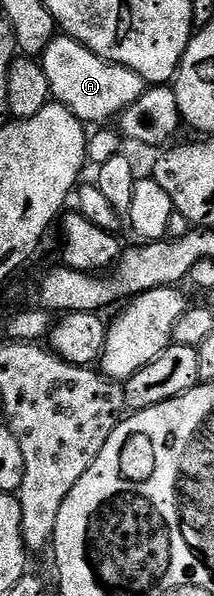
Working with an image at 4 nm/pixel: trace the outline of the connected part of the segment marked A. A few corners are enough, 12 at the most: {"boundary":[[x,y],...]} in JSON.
{"boundary":[[54,36],[50,95],[83,124],[116,119],[147,89],[131,68]]}

